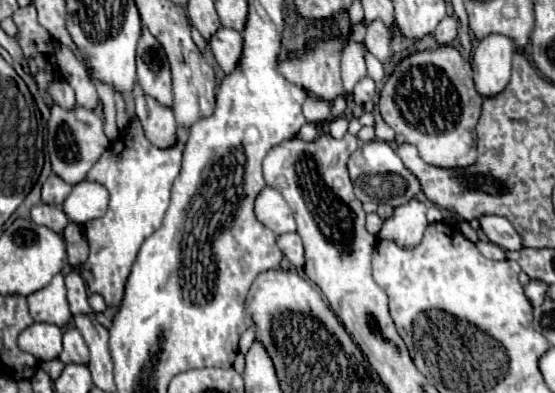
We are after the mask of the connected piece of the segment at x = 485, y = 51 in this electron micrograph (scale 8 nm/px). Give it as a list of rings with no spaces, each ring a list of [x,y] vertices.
[[[490,34],[482,38],[476,46],[472,68],[474,84],[480,96],[496,96],[508,86],[510,76],[510,52],[514,56],[514,46],[506,36]]]

